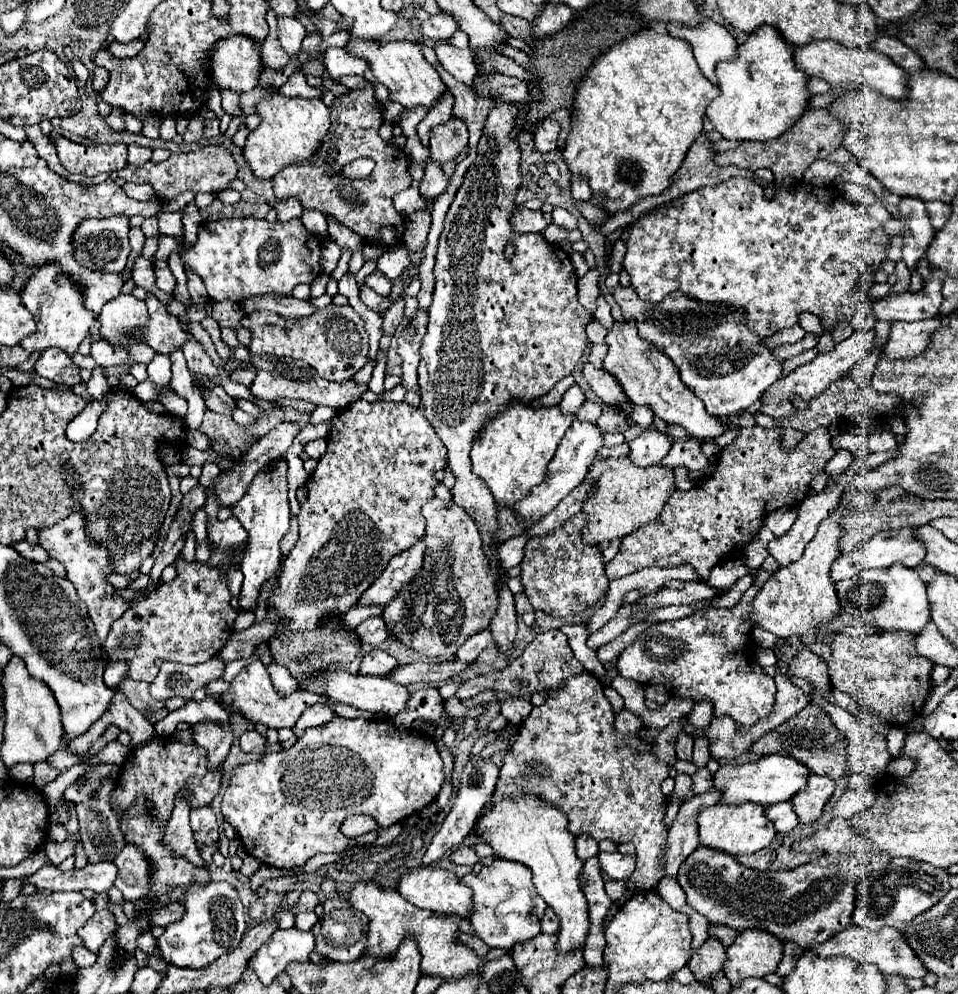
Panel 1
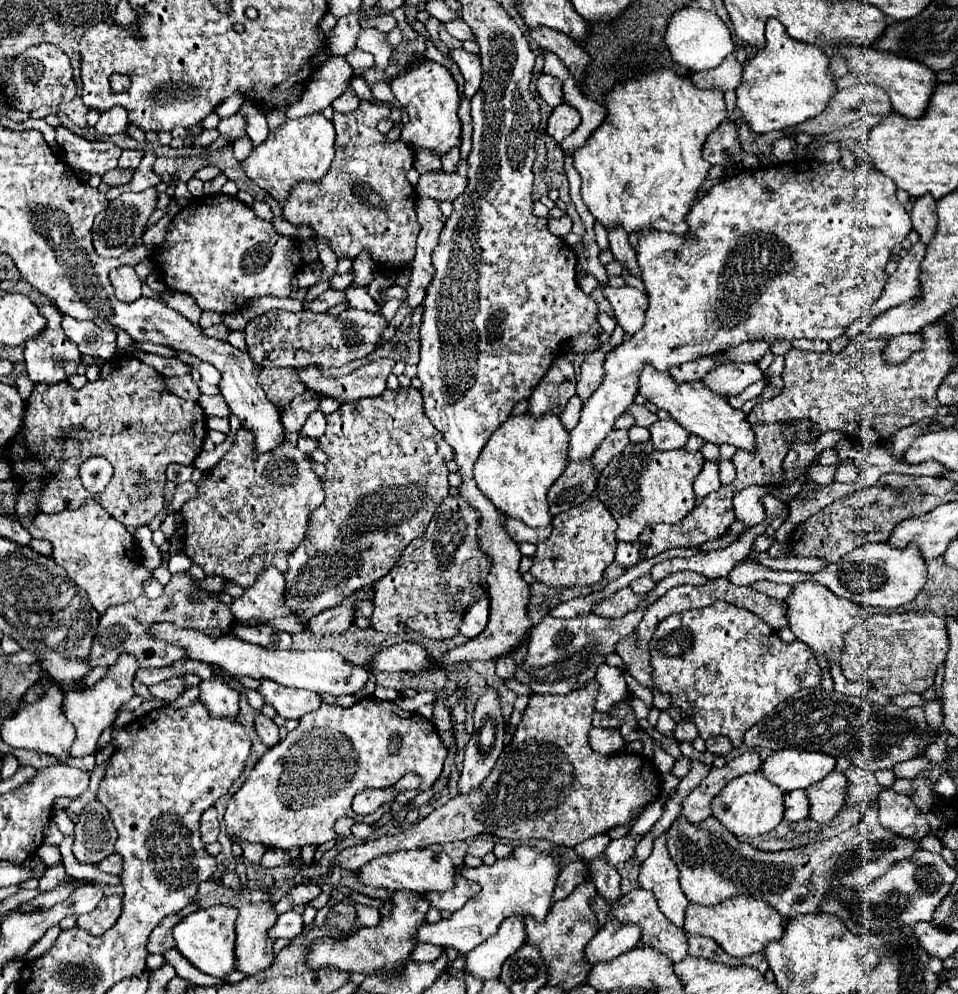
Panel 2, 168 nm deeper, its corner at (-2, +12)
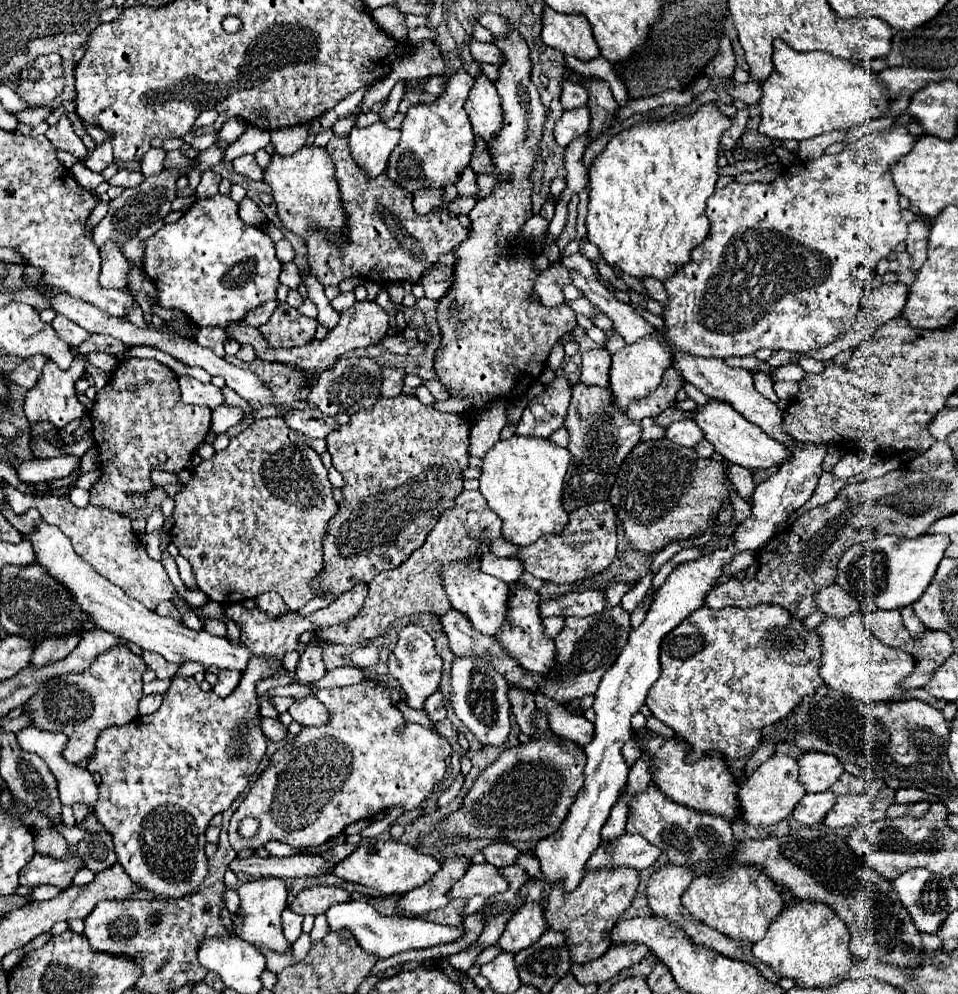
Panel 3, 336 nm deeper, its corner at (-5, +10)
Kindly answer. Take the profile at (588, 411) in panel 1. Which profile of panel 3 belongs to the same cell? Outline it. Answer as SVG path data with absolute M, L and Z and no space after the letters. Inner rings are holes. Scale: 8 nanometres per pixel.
M594 348L582 354L582 378L586 384L608 386L610 380L610 352L606 348Z

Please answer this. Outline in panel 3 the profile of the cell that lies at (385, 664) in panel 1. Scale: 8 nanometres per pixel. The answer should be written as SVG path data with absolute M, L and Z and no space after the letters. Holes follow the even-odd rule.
M408 624L400 632L398 644L396 644L396 648L392 650L392 654L388 658L388 668L390 668L390 674L400 682L400 686L406 694L406 704L414 710L422 710L426 698L438 690L442 658L436 654L430 634L424 628L416 626L416 624Z

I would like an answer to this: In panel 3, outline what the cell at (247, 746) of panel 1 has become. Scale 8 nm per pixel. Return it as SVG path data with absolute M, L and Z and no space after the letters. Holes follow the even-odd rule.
M262 718L262 730L264 730L266 738L270 738L270 740L274 740L274 742L284 740L286 734L288 734L288 728L286 728L278 718L276 718L276 720L272 720L272 718Z

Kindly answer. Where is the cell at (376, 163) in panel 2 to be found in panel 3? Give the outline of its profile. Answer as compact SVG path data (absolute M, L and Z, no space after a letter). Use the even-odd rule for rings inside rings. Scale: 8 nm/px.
M332 136L326 144L326 152L336 164L336 180L340 186L342 204L348 212L348 242L340 248L326 240L324 234L308 234L308 260L312 274L320 284L338 286L344 278L354 274L380 284L398 280L418 284L422 274L430 270L442 254L452 252L460 242L468 238L468 230L462 228L458 218L450 216L446 208L418 216L412 208L412 194L396 188L396 184L388 180L386 172L370 180L350 158L348 138Z

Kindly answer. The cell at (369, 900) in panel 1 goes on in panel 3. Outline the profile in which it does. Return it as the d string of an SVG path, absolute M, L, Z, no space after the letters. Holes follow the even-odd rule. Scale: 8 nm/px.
M488 862L484 864L470 864L464 878L460 878L450 896L452 898L472 898L474 894L492 896L506 890L506 880L500 874L500 870Z

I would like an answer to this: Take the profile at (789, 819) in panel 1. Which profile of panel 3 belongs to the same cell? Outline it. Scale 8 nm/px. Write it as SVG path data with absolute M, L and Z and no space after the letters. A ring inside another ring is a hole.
M832 790L820 792L820 794L806 794L800 804L794 808L794 818L806 826L818 826L822 824L824 816L834 808L836 794Z

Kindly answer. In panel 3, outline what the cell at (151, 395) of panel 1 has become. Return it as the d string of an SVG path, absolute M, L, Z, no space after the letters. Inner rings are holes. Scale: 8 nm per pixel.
M182 376L180 380L180 390L182 390L182 400L186 404L194 404L194 406L208 406L210 410L218 408L224 404L224 396L222 390L216 388L214 384L202 384L194 378Z

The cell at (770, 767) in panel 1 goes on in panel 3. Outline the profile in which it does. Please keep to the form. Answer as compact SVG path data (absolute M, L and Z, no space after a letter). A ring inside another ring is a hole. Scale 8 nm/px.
M806 752L798 758L800 764L800 782L808 792L824 792L842 776L844 766L832 754L824 752Z

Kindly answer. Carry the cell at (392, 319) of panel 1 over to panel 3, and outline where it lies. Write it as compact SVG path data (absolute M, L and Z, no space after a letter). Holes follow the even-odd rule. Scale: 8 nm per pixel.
M454 252L440 256L440 264L436 264L432 272L424 274L424 280L420 284L426 290L426 298L440 300L442 296L446 296L448 288L454 282L454 264L456 264L454 258L456 258Z

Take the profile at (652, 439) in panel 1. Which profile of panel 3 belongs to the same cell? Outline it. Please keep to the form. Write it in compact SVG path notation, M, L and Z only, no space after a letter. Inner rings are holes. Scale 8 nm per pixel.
M682 420L666 428L666 438L680 446L696 446L704 438L704 432L694 420Z

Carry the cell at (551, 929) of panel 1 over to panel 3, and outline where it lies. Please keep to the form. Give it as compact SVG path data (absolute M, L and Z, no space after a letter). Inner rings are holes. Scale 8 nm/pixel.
M622 834L610 846L600 846L590 858L590 862L586 864L586 868L590 870L590 868L602 868L602 866L630 866L636 870L644 870L644 868L650 868L660 854L662 850L650 844L644 836Z

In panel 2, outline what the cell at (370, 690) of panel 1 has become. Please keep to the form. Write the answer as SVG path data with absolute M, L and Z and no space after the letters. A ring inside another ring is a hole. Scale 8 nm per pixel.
M161 624L153 626L153 634L159 638L179 644L181 648L187 650L187 658L191 660L201 660L209 664L217 664L223 670L227 670L231 676L251 676L255 680L261 678L271 678L275 682L281 682L283 686L293 686L293 688L303 688L311 690L315 694L331 694L331 696L347 696L363 690L365 682L369 680L369 674L365 668L349 664L339 652L333 650L315 650L315 652L277 652L277 650L265 650L263 646L243 642L239 638L217 638L211 640L205 634L197 634L195 630L181 630L177 626Z

